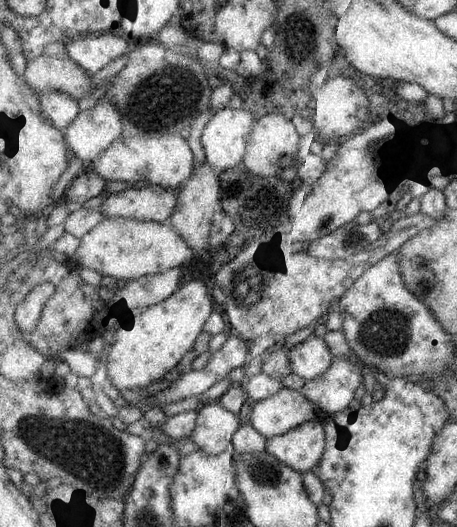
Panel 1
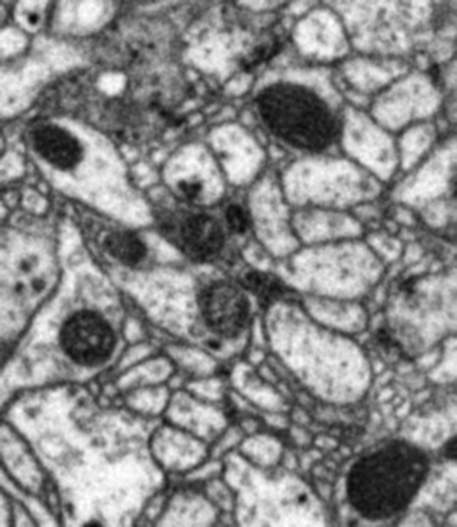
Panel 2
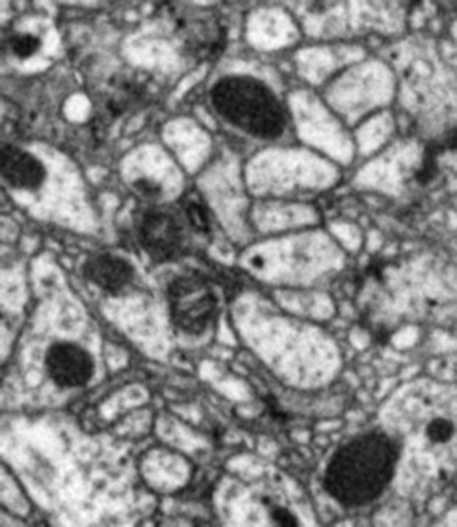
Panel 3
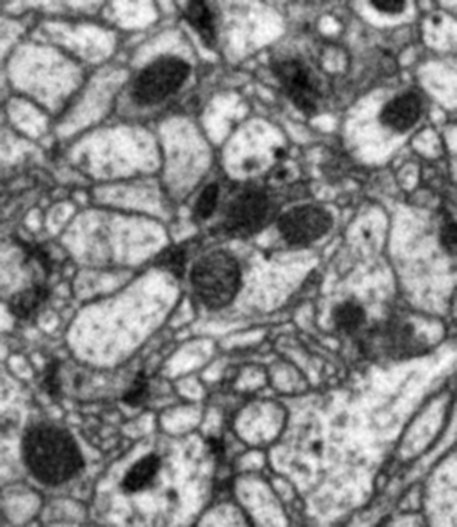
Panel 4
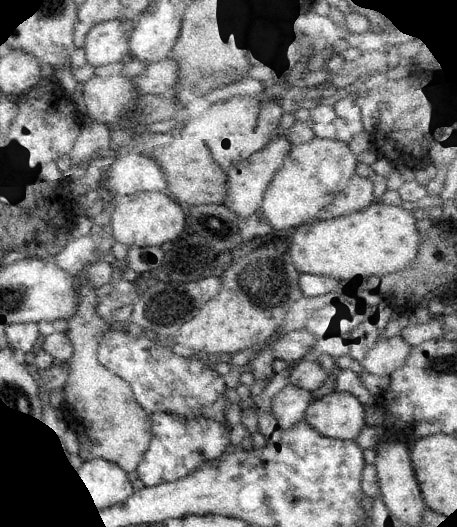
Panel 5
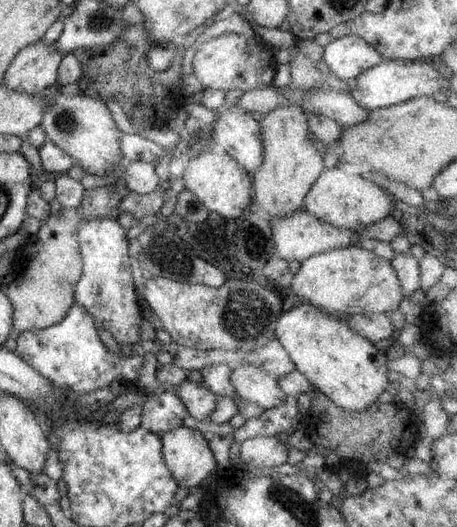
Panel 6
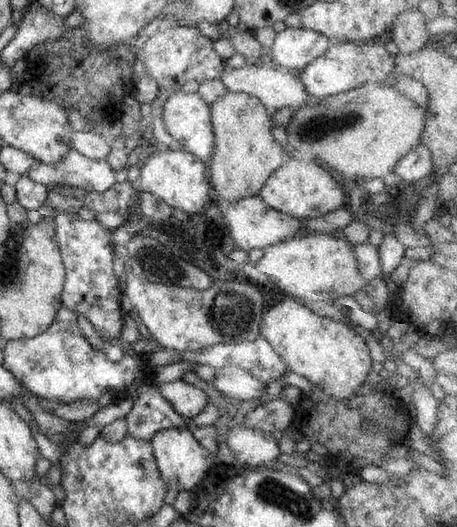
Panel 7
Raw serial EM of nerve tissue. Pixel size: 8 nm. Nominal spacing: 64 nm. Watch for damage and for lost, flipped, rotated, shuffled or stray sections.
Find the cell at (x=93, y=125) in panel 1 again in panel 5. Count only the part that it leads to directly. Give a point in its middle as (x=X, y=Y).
(x=161, y=77)

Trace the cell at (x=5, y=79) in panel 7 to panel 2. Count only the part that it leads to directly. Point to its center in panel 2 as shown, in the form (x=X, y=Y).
(x=6, y=43)

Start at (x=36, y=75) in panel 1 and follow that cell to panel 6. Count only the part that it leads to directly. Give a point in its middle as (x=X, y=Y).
(x=411, y=143)

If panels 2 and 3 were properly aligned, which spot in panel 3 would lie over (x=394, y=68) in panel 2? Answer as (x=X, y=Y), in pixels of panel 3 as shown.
(x=348, y=54)

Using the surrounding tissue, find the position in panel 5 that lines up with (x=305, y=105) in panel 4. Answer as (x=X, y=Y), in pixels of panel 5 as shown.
(x=79, y=224)

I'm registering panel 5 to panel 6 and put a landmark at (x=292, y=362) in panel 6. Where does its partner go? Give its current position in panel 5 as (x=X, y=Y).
(x=332, y=278)

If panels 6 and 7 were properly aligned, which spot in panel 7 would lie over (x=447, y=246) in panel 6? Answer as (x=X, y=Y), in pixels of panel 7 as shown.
(x=409, y=228)

